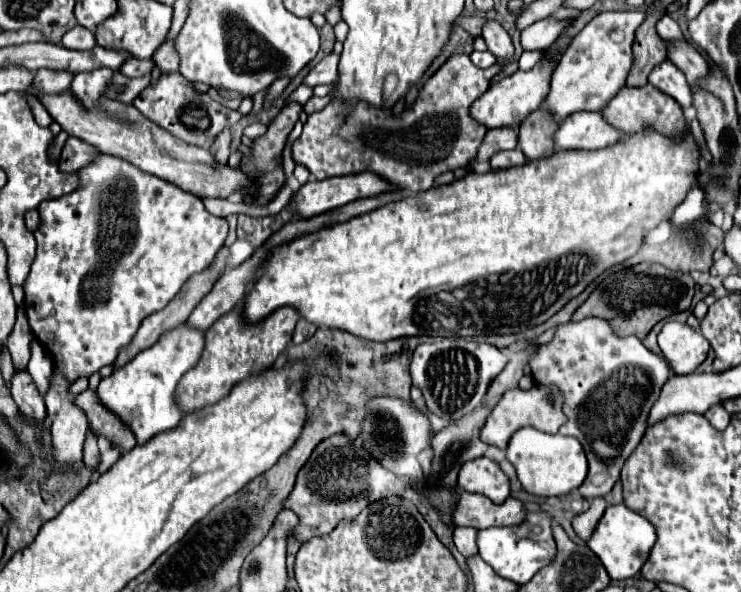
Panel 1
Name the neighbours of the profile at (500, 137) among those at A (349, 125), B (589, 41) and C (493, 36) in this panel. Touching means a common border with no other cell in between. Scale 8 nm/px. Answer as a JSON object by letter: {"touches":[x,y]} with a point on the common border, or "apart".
{"A":{"touches":[476,152]},"B":"apart","C":"apart"}

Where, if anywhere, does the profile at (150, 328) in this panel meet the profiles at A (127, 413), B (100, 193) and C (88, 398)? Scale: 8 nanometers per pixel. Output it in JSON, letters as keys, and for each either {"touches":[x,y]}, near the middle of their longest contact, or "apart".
{"A":{"touches":[150,346]},"B":{"touches":[167,303]},"C":"apart"}

